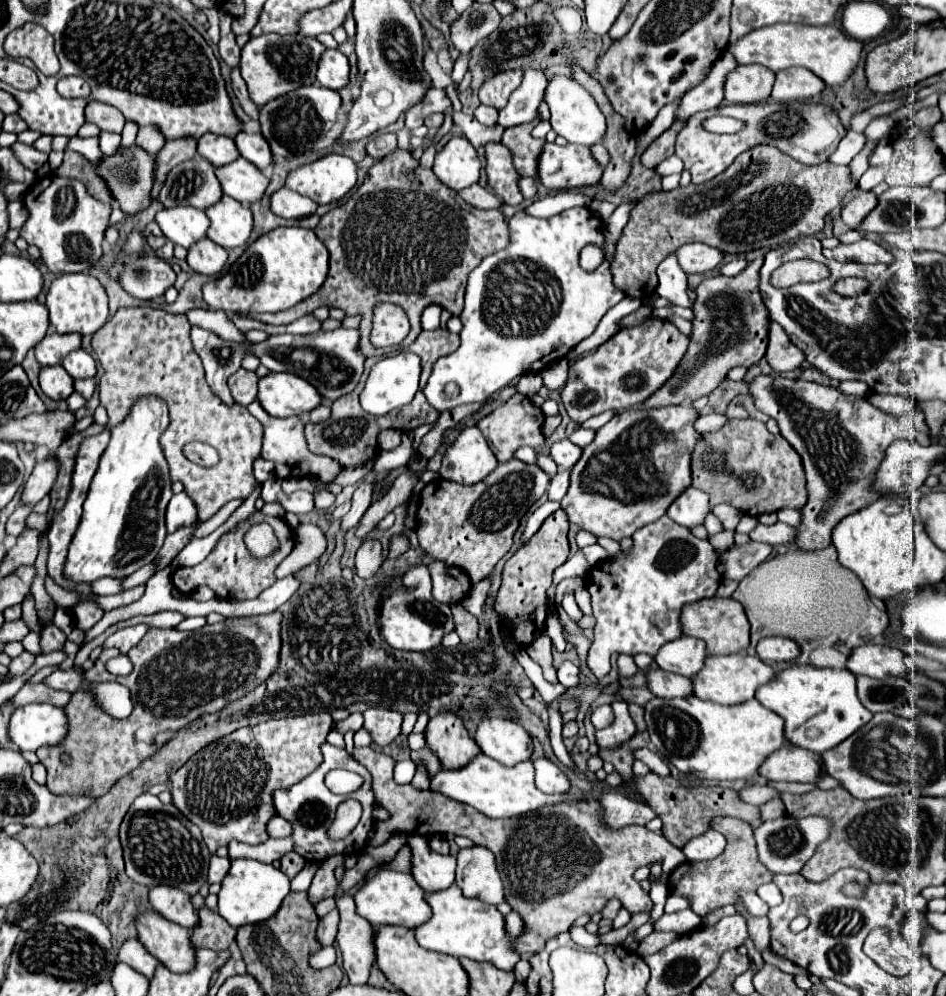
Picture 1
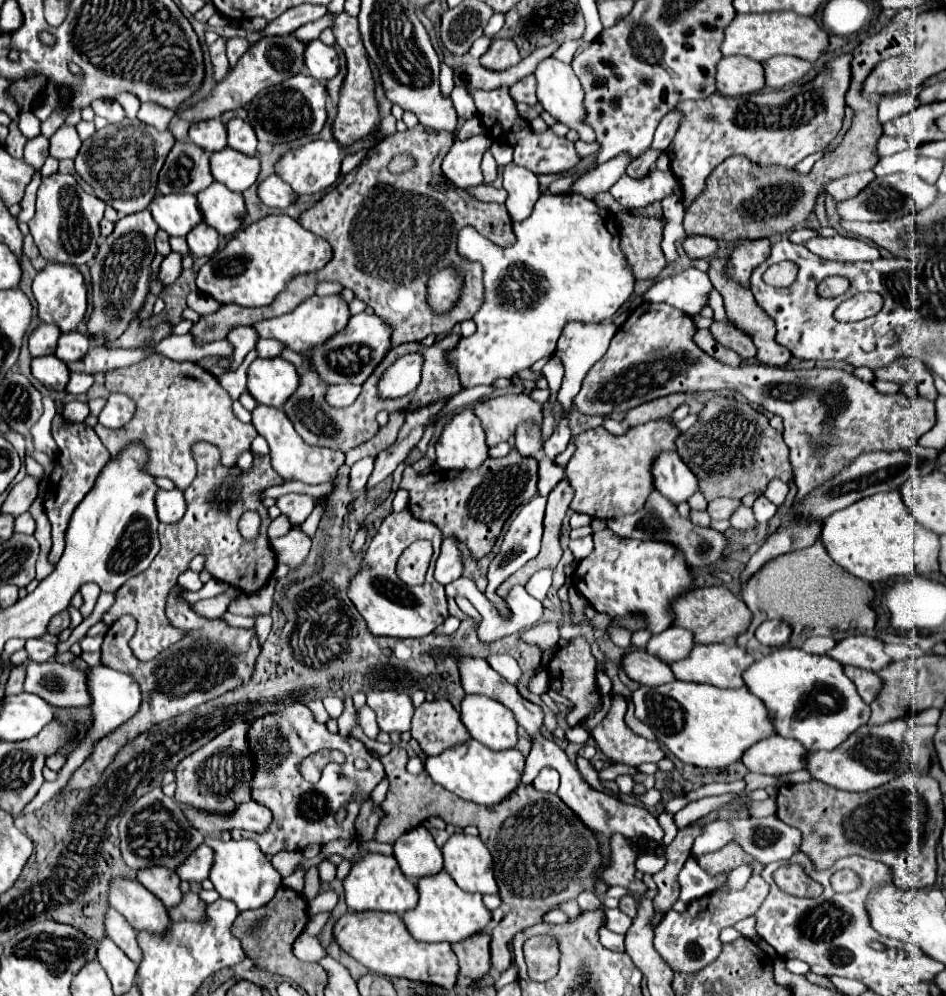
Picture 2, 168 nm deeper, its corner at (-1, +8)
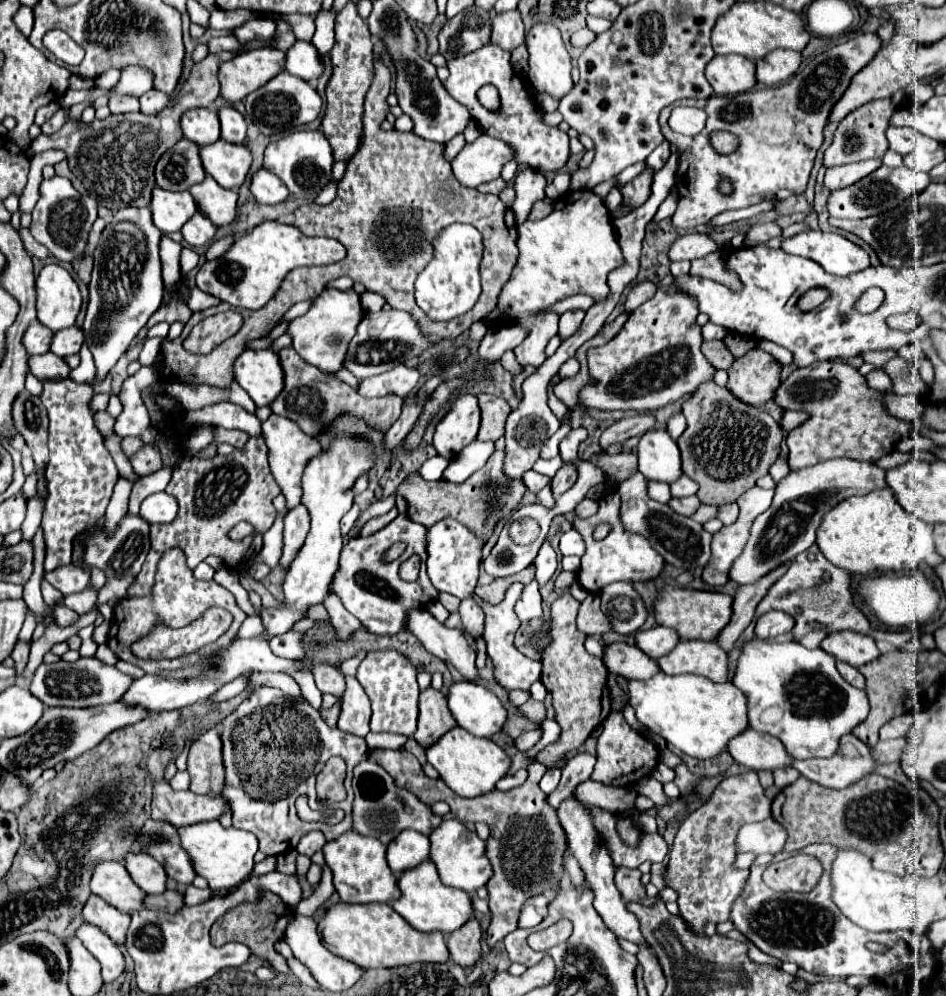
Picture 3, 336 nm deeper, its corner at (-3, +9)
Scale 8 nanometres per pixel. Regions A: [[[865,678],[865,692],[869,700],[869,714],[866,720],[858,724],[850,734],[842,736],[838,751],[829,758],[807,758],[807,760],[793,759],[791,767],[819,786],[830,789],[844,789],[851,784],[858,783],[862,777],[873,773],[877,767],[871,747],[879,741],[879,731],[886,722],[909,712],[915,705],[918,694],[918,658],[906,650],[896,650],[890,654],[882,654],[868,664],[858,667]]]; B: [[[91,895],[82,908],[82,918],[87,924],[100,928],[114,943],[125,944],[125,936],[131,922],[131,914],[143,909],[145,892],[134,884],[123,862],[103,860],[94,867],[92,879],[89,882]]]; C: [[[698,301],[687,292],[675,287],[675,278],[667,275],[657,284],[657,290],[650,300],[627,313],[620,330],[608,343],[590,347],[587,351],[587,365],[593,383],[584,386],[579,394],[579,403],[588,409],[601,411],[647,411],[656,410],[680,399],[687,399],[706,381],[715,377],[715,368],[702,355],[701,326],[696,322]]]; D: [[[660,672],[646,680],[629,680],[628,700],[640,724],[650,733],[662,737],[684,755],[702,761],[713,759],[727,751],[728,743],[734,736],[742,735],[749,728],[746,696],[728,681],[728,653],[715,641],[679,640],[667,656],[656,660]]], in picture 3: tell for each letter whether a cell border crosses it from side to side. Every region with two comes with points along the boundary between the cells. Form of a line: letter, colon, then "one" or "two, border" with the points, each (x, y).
A: two, border (850, 733), (853, 733), (870, 747)
B: two, border (91, 895), (95, 894), (101, 897), (107, 903), (130, 915)
C: one
D: two, border (661, 671), (668, 674), (695, 673), (708, 677), (713, 681), (727, 681)

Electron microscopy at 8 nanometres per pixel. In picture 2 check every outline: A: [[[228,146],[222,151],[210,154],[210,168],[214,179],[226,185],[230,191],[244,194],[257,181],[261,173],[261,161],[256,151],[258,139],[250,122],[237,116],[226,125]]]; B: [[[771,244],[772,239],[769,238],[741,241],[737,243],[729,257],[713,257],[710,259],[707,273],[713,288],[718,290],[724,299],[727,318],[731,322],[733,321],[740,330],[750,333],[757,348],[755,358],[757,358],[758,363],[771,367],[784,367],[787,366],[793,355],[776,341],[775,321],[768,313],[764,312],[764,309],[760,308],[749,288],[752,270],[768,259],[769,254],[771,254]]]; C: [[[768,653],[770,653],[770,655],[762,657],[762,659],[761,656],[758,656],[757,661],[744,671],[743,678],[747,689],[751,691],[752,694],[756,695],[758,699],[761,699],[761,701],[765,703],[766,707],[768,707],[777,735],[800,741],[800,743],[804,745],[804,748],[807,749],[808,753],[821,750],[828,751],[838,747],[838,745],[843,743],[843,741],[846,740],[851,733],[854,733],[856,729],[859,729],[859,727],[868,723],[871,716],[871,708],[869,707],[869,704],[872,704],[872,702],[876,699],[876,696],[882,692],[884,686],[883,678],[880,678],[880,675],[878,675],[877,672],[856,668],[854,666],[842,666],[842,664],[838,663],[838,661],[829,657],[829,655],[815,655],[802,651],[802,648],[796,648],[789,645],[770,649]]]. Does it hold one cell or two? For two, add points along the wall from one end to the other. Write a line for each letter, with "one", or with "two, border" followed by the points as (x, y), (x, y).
A: two, border (226, 146), (249, 155), (257, 155)
B: two, border (727, 258), (724, 264), (724, 273), (731, 280), (748, 288)
C: two, border (844, 666), (843, 672), (854, 685), (857, 694), (868, 704)

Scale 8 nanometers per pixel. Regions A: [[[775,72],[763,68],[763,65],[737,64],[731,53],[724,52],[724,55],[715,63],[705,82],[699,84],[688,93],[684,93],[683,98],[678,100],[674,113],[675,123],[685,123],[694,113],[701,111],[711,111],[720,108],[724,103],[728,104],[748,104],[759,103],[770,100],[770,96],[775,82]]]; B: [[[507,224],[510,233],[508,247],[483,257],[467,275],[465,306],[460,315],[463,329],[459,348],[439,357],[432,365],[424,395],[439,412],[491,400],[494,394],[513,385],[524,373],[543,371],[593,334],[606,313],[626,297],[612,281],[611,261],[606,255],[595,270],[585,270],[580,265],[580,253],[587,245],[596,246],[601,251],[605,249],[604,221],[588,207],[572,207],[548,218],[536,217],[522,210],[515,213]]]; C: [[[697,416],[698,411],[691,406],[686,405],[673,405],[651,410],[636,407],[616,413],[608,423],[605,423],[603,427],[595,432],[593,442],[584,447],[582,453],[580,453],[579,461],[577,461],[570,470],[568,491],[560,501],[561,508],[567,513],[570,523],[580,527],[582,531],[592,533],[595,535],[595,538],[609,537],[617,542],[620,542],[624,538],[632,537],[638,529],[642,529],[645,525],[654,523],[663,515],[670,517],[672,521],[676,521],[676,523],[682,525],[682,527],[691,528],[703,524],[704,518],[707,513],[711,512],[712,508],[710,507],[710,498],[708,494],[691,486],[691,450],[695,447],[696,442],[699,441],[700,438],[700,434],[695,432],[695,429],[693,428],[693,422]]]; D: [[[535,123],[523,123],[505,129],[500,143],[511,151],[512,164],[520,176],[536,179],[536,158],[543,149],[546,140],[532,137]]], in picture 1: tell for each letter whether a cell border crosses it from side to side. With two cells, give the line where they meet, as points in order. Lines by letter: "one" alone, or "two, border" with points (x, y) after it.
A: two, border (737, 64), (723, 81), (723, 99), (725, 102)
B: one
C: two, border (690, 486), (667, 507), (666, 514)
D: one

